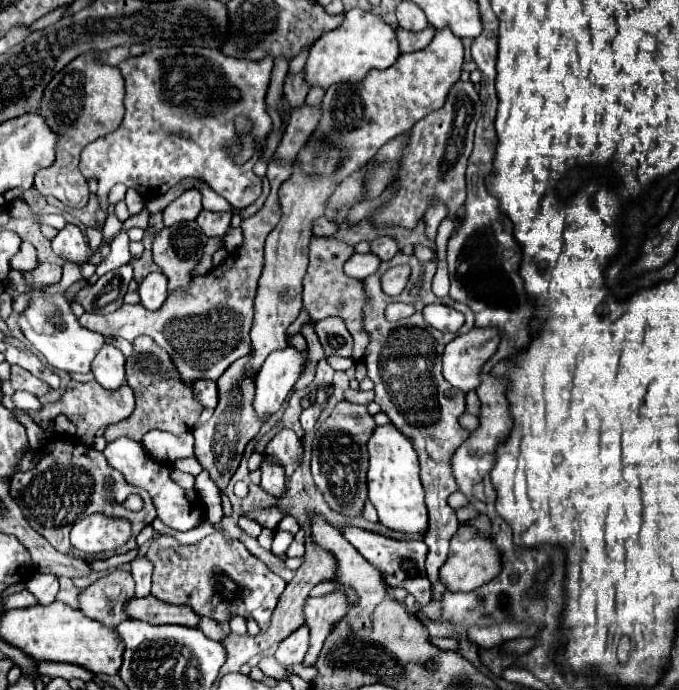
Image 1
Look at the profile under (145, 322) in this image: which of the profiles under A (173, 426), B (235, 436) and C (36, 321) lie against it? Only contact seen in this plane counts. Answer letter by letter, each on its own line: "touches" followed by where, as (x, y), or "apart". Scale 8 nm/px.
A: touches (167, 353)
B: touches (230, 365)
C: touches (89, 329)

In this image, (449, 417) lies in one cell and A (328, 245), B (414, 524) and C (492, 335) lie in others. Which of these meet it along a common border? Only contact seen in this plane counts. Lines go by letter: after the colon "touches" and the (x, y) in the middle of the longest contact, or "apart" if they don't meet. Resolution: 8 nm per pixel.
A: touches (362, 319)
B: touches (419, 472)
C: touches (442, 363)

